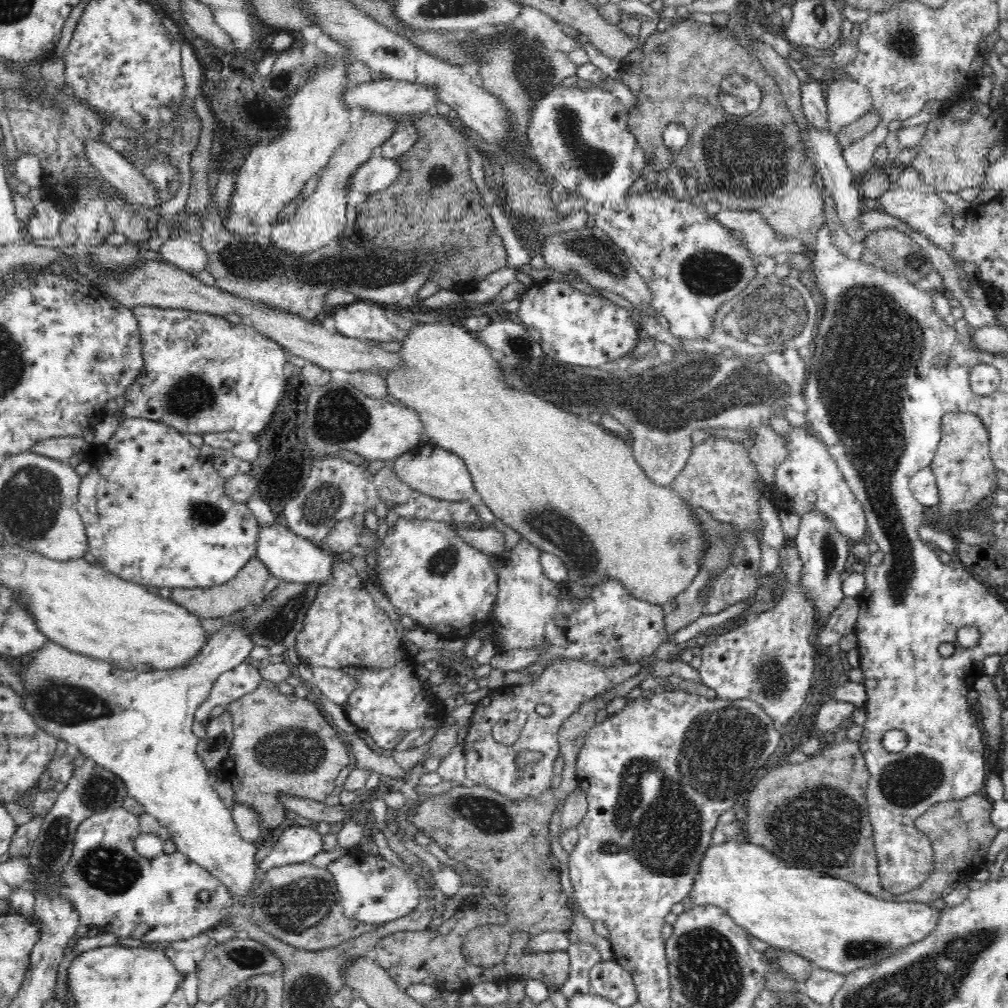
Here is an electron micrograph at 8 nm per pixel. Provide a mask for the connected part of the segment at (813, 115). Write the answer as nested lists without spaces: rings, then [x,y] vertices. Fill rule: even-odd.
[[[813,76],[809,81],[801,83],[800,90],[802,108],[804,109],[804,115],[806,115],[808,124],[832,133],[828,129],[828,108],[826,107],[826,99],[824,98],[824,92],[822,91],[818,76]]]

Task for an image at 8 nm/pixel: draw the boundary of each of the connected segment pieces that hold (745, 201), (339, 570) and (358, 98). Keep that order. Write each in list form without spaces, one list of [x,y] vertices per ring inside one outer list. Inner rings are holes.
[[[693,19],[684,21],[679,20],[679,23],[674,26],[669,25],[664,32],[658,32],[656,30],[656,32],[645,41],[642,51],[644,52],[644,58],[642,58],[641,62],[621,62],[621,73],[623,74],[621,82],[636,95],[636,104],[632,110],[629,110],[630,116],[628,116],[628,127],[630,132],[637,138],[638,144],[642,147],[645,157],[648,158],[647,164],[652,166],[654,170],[652,173],[660,172],[661,170],[670,170],[672,166],[677,168],[686,176],[694,177],[697,185],[702,187],[705,197],[710,198],[711,200],[717,200],[722,205],[723,209],[753,210],[754,212],[760,213],[762,218],[772,227],[772,230],[775,230],[778,234],[794,237],[799,242],[802,242],[802,250],[812,257],[816,252],[817,232],[820,230],[820,227],[825,224],[825,200],[823,197],[823,190],[821,185],[819,185],[818,176],[813,170],[813,165],[805,155],[805,144],[801,141],[800,129],[796,122],[794,122],[794,118],[788,109],[786,101],[784,101],[782,93],[780,93],[780,88],[776,85],[774,78],[766,73],[758,58],[748,53],[740,43],[735,42],[726,29],[722,29],[720,26],[714,26],[713,24],[701,24]],[[660,45],[666,47],[666,52],[664,52],[664,54],[658,54],[657,48]],[[731,74],[741,74],[756,82],[762,89],[760,107],[755,112],[752,112],[745,117],[735,117],[726,113],[726,110],[724,110],[719,101],[721,82],[726,76],[730,76]],[[668,124],[680,124],[688,131],[688,142],[684,144],[682,153],[676,154],[666,148],[666,145],[664,144],[663,130]]]
[[[334,563],[332,576],[326,584],[320,586],[317,598],[307,612],[302,630],[297,634],[295,648],[300,662],[311,666],[335,668],[357,680],[356,688],[341,707],[350,722],[356,725],[358,730],[371,736],[380,748],[394,750],[404,738],[400,736],[400,730],[406,730],[405,733],[409,734],[417,728],[423,727],[426,730],[434,726],[438,719],[448,720],[442,712],[442,703],[436,703],[433,693],[424,689],[424,683],[416,677],[415,657],[410,656],[403,641],[398,638],[392,619],[376,606],[351,563]]]
[[[382,79],[378,81],[363,82],[359,85],[348,86],[343,92],[343,101],[348,109],[358,106],[358,109],[368,110],[378,115],[390,117],[401,115],[426,114],[436,109],[437,92],[417,82],[404,82],[402,80]]]

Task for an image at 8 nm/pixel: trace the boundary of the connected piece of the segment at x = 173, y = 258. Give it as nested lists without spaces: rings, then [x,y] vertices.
[[[170,238],[161,246],[163,261],[195,276],[206,270],[209,262],[207,252],[201,243],[190,242],[184,238]]]

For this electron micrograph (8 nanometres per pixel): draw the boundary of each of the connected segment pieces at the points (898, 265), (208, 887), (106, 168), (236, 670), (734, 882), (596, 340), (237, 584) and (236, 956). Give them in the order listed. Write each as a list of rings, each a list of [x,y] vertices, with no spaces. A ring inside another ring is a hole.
[[[896,228],[873,230],[865,236],[863,243],[864,248],[860,259],[862,262],[897,273],[898,276],[904,276],[913,284],[925,277],[933,266],[925,250],[917,242],[914,242],[908,233]]]
[[[124,806],[92,813],[77,828],[72,856],[55,890],[73,904],[80,915],[80,924],[96,926],[98,930],[110,931],[122,939],[154,943],[188,940],[225,920],[232,910],[232,898],[226,886],[177,849],[172,853],[162,852],[154,858],[140,856],[134,846],[140,833],[138,816]]]
[[[96,140],[86,141],[83,149],[88,162],[103,176],[105,182],[120,190],[125,199],[151,209],[157,209],[164,203],[159,199],[159,191],[152,188],[151,182],[122,153]]]
[[[242,663],[226,670],[216,678],[208,698],[198,706],[195,720],[207,723],[218,710],[225,709],[231,702],[254,692],[258,688],[260,680],[259,669],[254,668],[250,663]]]
[[[735,838],[722,844],[712,843],[706,849],[689,897],[693,906],[717,906],[725,910],[740,929],[770,947],[794,952],[810,960],[814,967],[843,976],[880,964],[890,954],[926,939],[934,932],[941,915],[941,910],[932,903],[882,900],[851,882],[818,874],[814,869],[789,865],[762,846],[750,841],[742,843]]]
[[[537,282],[525,290],[519,298],[520,310],[517,315],[525,326],[536,328],[541,334],[541,348],[550,358],[574,366],[592,368],[598,372],[598,367],[606,362],[612,362],[634,350],[642,337],[641,328],[636,321],[636,312],[626,310],[617,303],[606,298],[598,298],[574,290],[567,282]]]
[[[256,556],[250,558],[241,568],[240,572],[220,586],[206,589],[172,589],[171,600],[180,607],[187,608],[192,614],[202,618],[229,617],[234,612],[242,610],[245,606],[257,602],[263,596],[264,585],[270,578],[266,565]]]
[[[250,938],[232,940],[218,943],[216,947],[204,954],[204,959],[199,964],[198,973],[198,1007],[205,1007],[211,1003],[226,998],[232,993],[235,986],[260,974],[280,974],[284,972],[282,961],[268,951],[268,948],[260,942]]]

